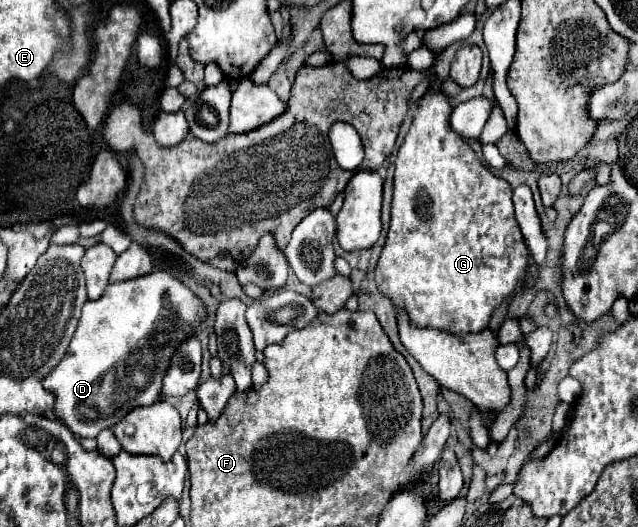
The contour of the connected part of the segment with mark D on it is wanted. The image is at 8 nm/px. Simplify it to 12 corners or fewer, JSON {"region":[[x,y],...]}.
{"region":[[166,271],[84,305],[44,379],[54,415],[96,437],[160,397],[204,321]]}

